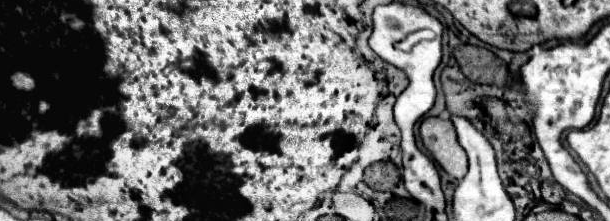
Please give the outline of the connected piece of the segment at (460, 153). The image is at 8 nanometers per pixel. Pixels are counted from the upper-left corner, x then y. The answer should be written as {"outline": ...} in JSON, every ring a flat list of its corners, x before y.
{"outline":[[427,117,419,127,419,135,431,157,441,165,445,173,461,179,467,173,467,155,457,141,455,127,449,119]]}

